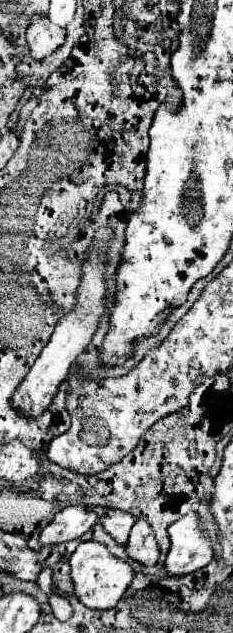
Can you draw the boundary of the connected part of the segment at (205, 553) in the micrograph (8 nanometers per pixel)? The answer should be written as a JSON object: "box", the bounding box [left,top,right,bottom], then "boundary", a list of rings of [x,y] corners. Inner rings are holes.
{"box":[165,511,215,575],"boundary":[[[189,511],[167,529],[171,549],[165,559],[169,575],[185,575],[205,567],[215,551],[209,533],[203,529],[201,519],[195,511]]]}

